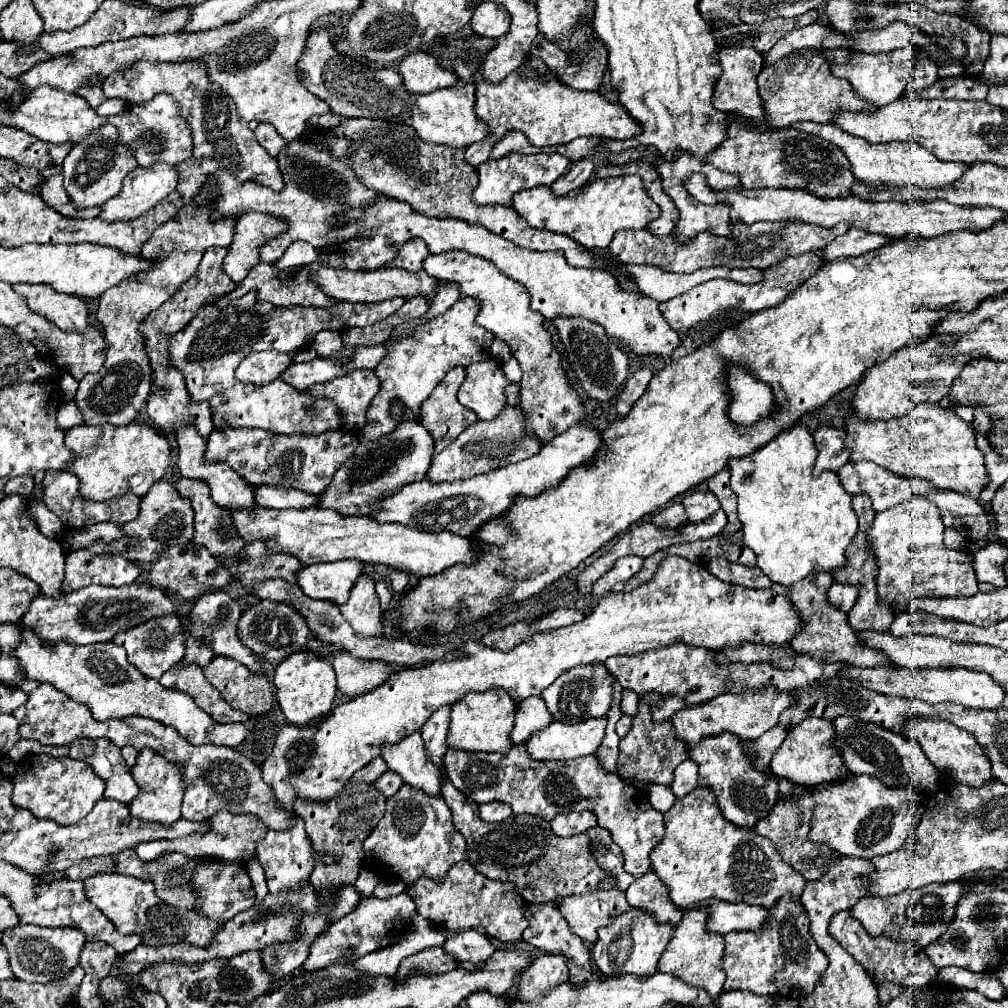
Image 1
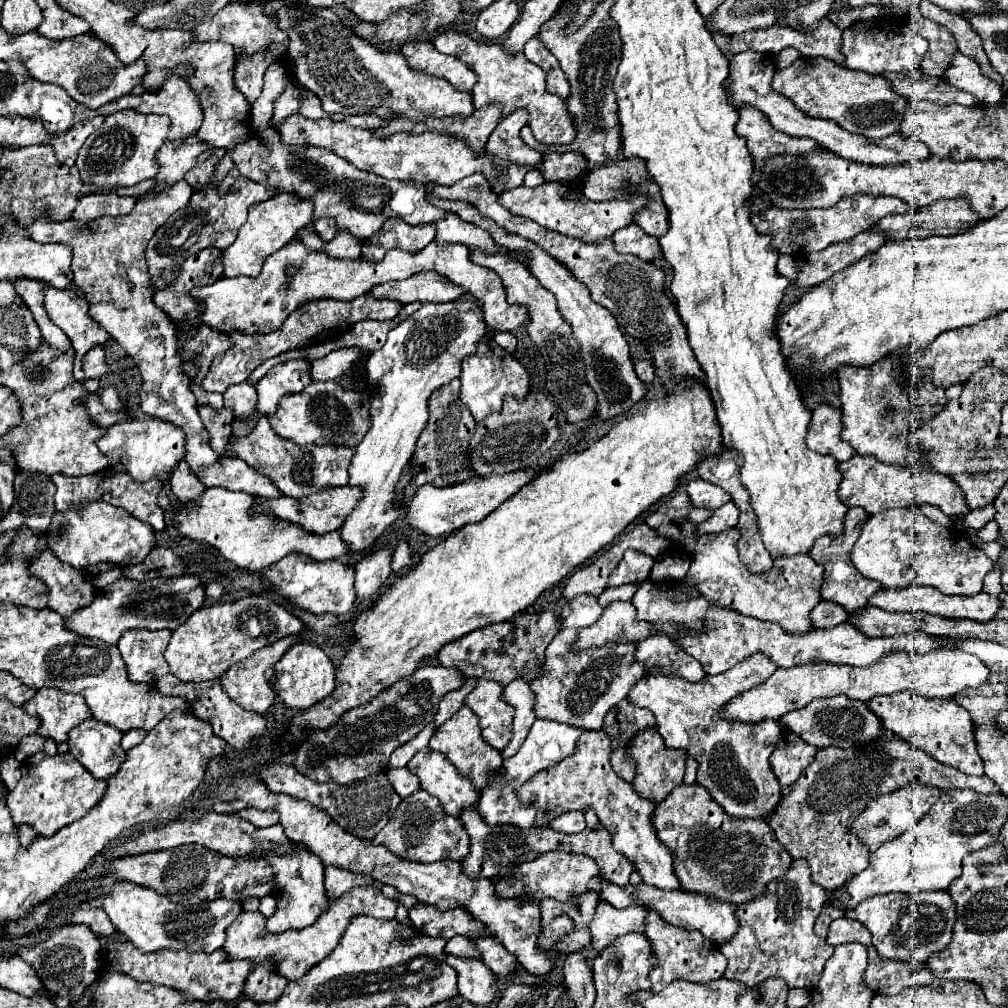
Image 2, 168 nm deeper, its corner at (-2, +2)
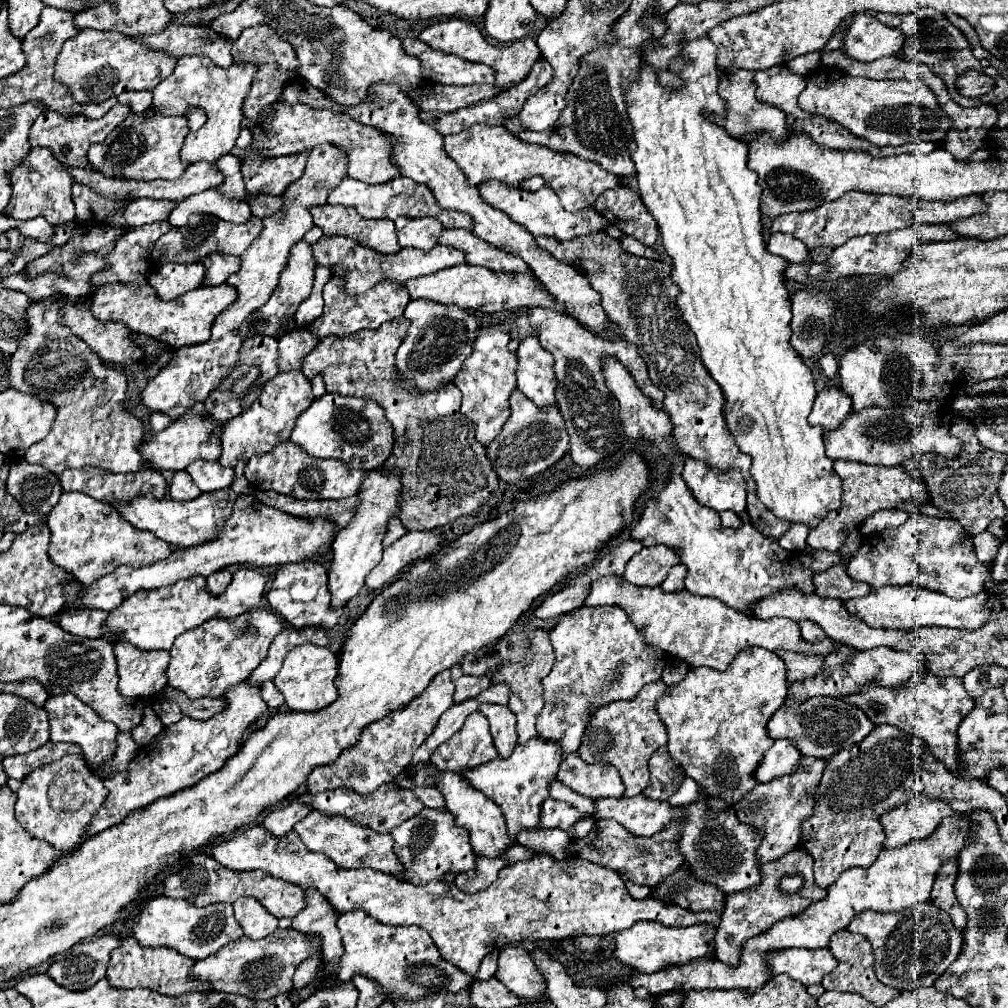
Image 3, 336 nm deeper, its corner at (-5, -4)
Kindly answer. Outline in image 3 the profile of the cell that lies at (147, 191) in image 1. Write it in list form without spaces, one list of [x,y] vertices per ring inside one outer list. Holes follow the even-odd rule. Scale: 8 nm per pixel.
[[[191,55],[177,61],[177,67],[173,75],[163,79],[153,89],[153,111],[165,116],[185,116],[193,107],[203,109],[207,114],[207,121],[202,128],[195,133],[187,135],[181,149],[181,159],[187,163],[197,161],[217,161],[219,157],[231,153],[235,147],[235,141],[241,131],[243,121],[243,101],[249,93],[251,79],[257,73],[257,65],[253,63],[233,63],[233,67],[221,69],[211,63],[211,59],[205,59],[205,55]]]

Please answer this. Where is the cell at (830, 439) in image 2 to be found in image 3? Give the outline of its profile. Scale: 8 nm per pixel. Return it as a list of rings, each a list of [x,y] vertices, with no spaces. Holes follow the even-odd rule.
[[[827,387],[817,393],[813,411],[809,415],[811,425],[821,425],[825,431],[831,431],[843,423],[851,411],[851,399],[839,387]]]

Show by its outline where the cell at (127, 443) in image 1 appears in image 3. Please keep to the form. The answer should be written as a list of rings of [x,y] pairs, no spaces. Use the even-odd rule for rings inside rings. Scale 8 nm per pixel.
[[[187,411],[181,419],[171,423],[165,431],[157,433],[153,439],[147,439],[141,443],[139,451],[145,457],[147,465],[153,469],[165,469],[165,471],[181,471],[195,459],[205,459],[205,461],[217,461],[221,455],[221,441],[215,435],[217,423],[211,419],[203,417],[197,411]]]

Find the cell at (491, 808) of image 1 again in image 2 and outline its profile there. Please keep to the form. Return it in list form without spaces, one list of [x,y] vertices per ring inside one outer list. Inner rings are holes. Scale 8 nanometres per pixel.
[[[536,719],[530,733],[528,733],[528,737],[524,739],[522,747],[518,749],[518,753],[510,759],[504,759],[502,773],[496,775],[494,781],[488,787],[484,787],[480,817],[488,825],[512,823],[512,825],[518,825],[518,827],[532,827],[534,817],[536,817],[536,809],[534,807],[524,807],[520,803],[520,799],[516,797],[516,791],[522,787],[524,781],[528,781],[538,771],[542,771],[546,767],[552,767],[558,761],[570,757],[578,747],[580,733],[584,733],[584,729],[574,729],[572,725],[556,723],[556,721],[550,721],[550,719]]]

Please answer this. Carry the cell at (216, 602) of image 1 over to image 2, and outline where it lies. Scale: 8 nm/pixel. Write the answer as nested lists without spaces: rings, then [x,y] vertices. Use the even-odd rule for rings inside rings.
[[[210,579],[208,585],[206,585],[206,599],[208,599],[208,603],[216,603],[216,601],[220,601],[222,593],[224,593],[224,587],[222,587],[218,581]]]

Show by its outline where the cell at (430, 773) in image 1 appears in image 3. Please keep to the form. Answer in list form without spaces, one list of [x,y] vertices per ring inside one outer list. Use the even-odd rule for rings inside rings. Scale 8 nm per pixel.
[[[439,771],[437,777],[437,789],[445,795],[447,807],[455,817],[455,823],[459,827],[469,829],[471,833],[471,843],[473,849],[479,857],[501,857],[509,847],[515,845],[515,839],[509,839],[507,827],[505,827],[505,817],[501,815],[501,809],[487,799],[485,795],[481,795],[481,791],[475,791],[461,775],[457,773],[449,773],[449,771]]]

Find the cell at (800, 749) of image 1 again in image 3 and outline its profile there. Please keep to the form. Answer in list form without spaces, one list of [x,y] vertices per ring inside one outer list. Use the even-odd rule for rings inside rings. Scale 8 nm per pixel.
[[[777,739],[773,747],[765,753],[763,761],[757,765],[757,771],[753,773],[757,783],[767,783],[775,777],[789,775],[797,769],[801,759],[801,753],[795,749],[795,745],[787,739]]]

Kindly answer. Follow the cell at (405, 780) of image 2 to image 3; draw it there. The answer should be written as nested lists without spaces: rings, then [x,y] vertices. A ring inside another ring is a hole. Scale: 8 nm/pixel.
[[[415,787],[415,795],[431,809],[445,809],[445,797],[435,787]]]

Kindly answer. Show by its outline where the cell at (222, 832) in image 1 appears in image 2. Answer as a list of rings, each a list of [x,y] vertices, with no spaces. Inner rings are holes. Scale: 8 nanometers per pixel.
[[[242,809],[238,811],[238,815],[242,819],[246,819],[248,823],[252,823],[254,827],[270,827],[270,825],[276,825],[278,823],[278,813],[276,811],[258,811],[258,809]]]

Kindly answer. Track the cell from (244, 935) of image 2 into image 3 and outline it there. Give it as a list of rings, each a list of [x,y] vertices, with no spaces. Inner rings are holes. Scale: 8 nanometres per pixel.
[[[277,929],[273,935],[267,935],[259,941],[241,937],[239,941],[227,943],[217,955],[197,961],[189,977],[209,983],[215,991],[245,995],[249,999],[271,999],[273,995],[293,991],[291,977],[297,965],[317,951],[321,951],[319,935],[313,935],[313,939],[309,939],[305,933],[299,933],[295,929]]]

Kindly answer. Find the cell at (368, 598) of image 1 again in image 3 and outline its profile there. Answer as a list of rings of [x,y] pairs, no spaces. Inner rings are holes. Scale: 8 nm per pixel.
[[[431,529],[431,531],[407,531],[399,541],[395,541],[391,547],[383,551],[381,563],[371,569],[367,575],[365,585],[369,589],[381,589],[383,585],[389,585],[397,579],[397,575],[417,559],[425,559],[433,555],[441,543],[443,531]]]

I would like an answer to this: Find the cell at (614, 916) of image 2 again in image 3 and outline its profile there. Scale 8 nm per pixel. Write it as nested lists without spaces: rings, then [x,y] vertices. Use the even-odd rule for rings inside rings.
[[[639,921],[635,927],[625,931],[611,933],[613,941],[617,945],[615,959],[619,959],[625,965],[635,967],[641,973],[655,973],[671,965],[683,965],[693,959],[705,957],[713,953],[713,939],[715,939],[715,927],[709,925],[691,925],[691,927],[665,927],[661,923],[651,921]]]

